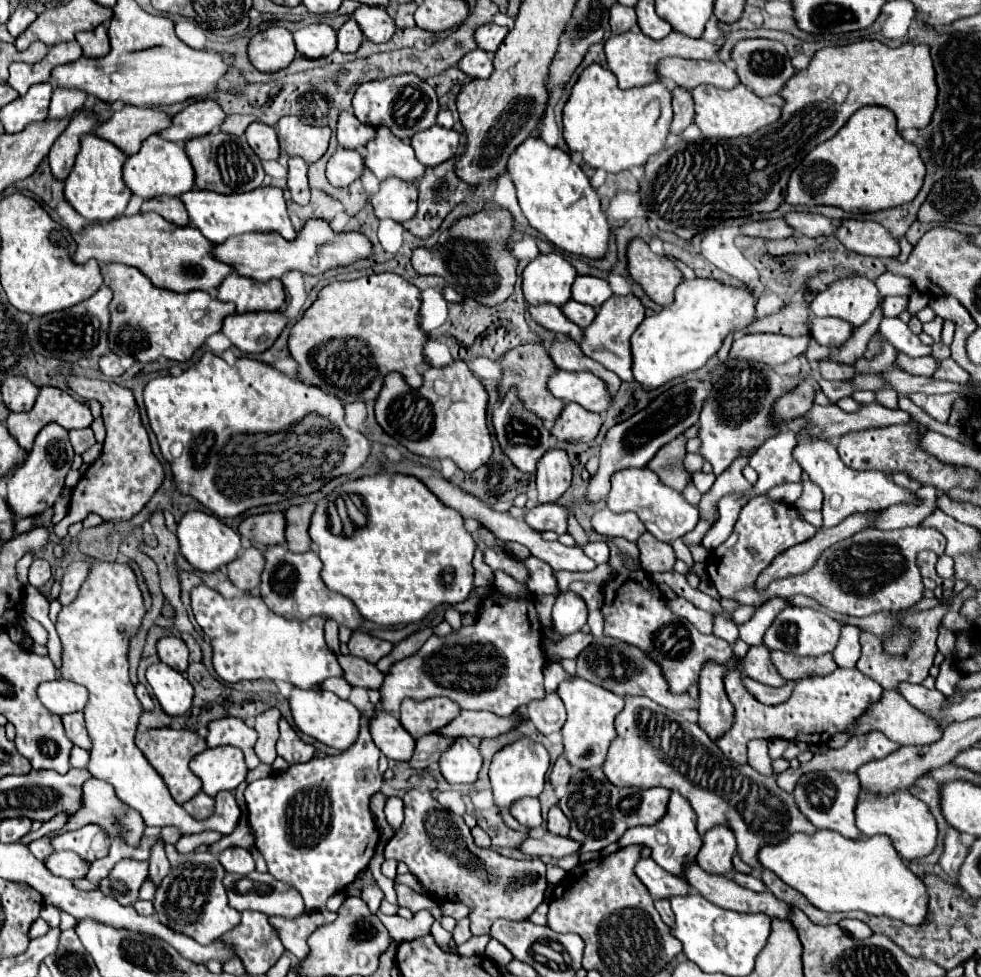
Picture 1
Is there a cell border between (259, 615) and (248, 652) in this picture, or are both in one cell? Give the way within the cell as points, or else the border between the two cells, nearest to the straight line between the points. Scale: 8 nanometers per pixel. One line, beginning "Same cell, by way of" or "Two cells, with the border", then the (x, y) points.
Same cell, by way of (256, 636)

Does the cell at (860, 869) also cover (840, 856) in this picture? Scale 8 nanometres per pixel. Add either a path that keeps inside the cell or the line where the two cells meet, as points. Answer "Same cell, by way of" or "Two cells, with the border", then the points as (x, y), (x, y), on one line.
Same cell, by way of (850, 859)

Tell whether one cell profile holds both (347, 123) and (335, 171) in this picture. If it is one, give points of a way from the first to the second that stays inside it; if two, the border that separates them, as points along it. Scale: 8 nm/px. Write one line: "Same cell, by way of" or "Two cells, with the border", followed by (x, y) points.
Two cells, with the border (338, 145), (345, 147), (346, 149), (355, 149), (356, 151), (363, 153)

